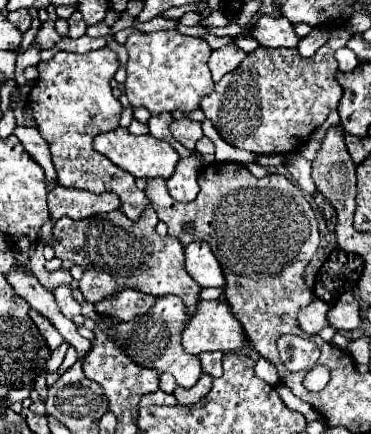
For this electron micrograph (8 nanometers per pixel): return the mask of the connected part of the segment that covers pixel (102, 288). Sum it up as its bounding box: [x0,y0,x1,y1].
[48,205,200,315]

